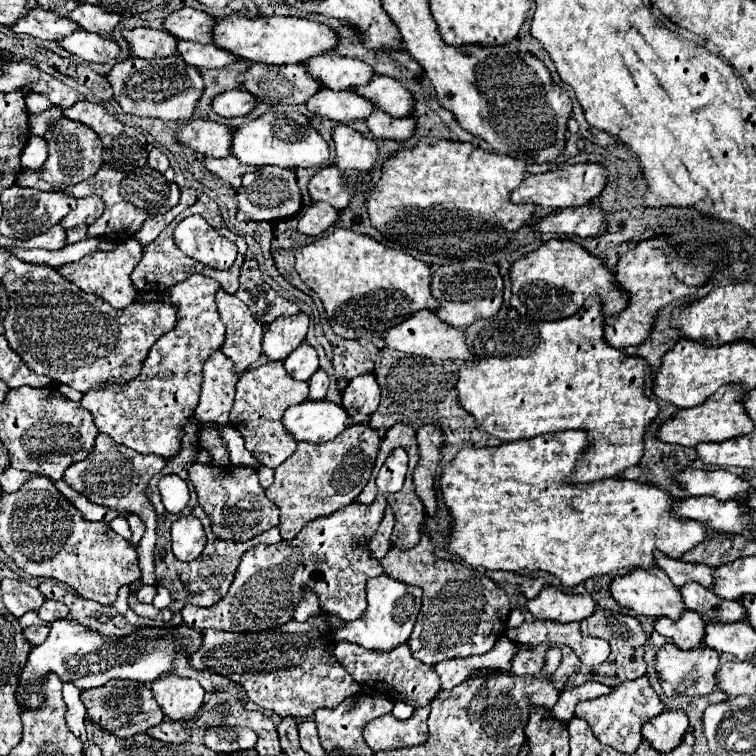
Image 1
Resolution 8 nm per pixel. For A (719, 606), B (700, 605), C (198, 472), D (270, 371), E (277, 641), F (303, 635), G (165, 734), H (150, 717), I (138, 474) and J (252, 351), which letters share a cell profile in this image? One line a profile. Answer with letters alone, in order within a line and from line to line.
A B
C
D
E F
G
H
I
J

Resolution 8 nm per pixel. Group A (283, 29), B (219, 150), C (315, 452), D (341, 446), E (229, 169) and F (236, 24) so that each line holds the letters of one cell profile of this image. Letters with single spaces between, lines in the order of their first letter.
A F
B
C D
E

